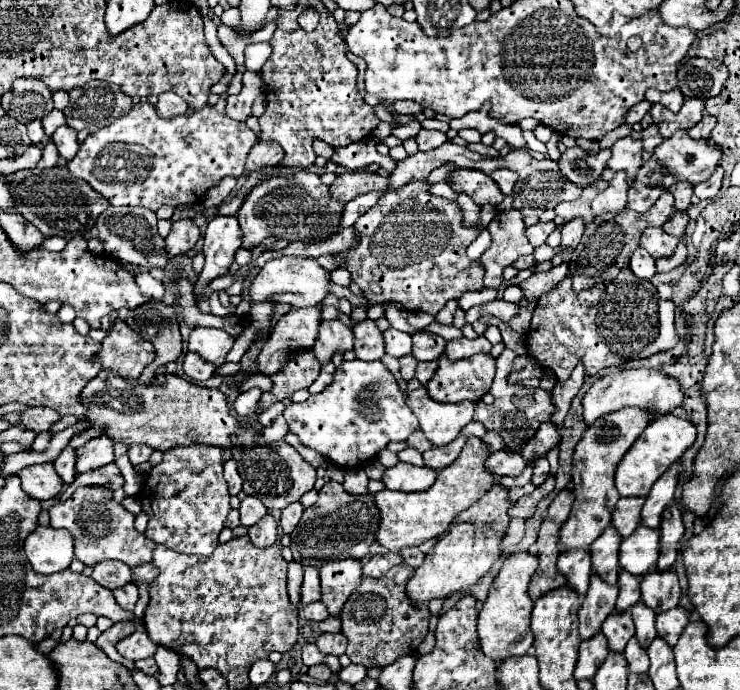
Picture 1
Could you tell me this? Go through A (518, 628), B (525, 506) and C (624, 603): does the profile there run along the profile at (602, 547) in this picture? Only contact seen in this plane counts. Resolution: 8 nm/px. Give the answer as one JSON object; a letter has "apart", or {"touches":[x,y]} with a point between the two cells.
{"A":"apart","B":"apart","C":{"touches":[618,575]}}

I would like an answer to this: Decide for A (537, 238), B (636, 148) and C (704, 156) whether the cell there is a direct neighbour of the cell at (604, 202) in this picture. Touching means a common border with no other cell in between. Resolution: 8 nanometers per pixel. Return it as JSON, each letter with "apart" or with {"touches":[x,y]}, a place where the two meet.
{"A":"apart","B":{"touches":[622,170]},"C":{"touches":[627,195]}}

